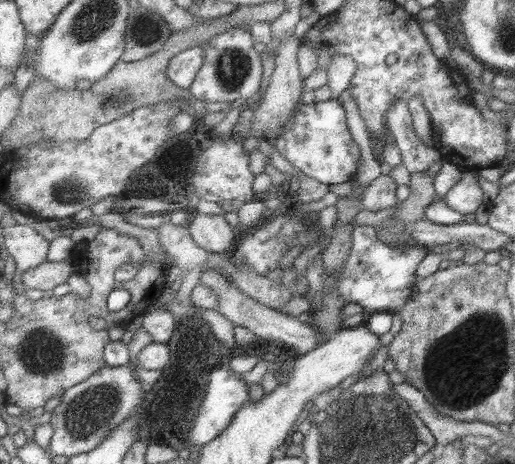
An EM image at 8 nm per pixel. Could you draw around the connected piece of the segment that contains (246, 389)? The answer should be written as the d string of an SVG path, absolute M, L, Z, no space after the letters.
M231 367L217 368L215 372L211 373L211 380L209 384L209 393L199 409L199 415L193 421L191 427L191 446L205 446L217 440L233 424L235 415L239 415L239 411L251 402L251 390L249 384L243 379L241 375L235 373Z

